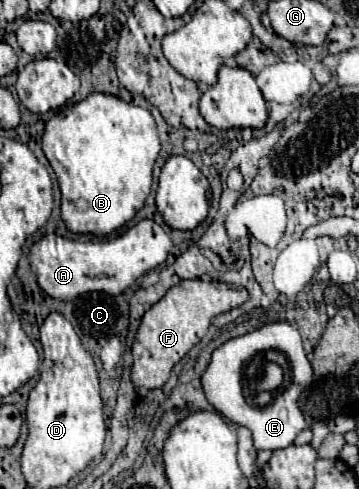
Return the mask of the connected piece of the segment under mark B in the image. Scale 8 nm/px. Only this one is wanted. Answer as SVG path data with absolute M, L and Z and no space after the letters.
M89 94L77 104L65 104L47 122L43 152L57 176L61 190L61 220L77 234L109 234L127 224L145 204L151 190L151 172L159 156L159 136L153 114L111 94Z

